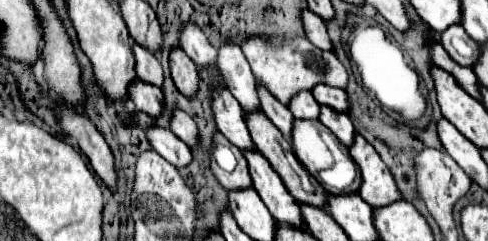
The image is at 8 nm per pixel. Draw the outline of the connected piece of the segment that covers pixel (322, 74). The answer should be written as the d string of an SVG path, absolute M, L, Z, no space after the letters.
M305 37L291 39L285 45L273 45L267 39L243 39L239 41L239 47L249 59L251 69L259 79L259 83L283 105L289 105L293 95L297 95L299 91L311 91L311 87L317 83L325 83L329 87L339 87L339 89L347 89L349 85L349 73L345 65L337 59L337 55L321 51Z

